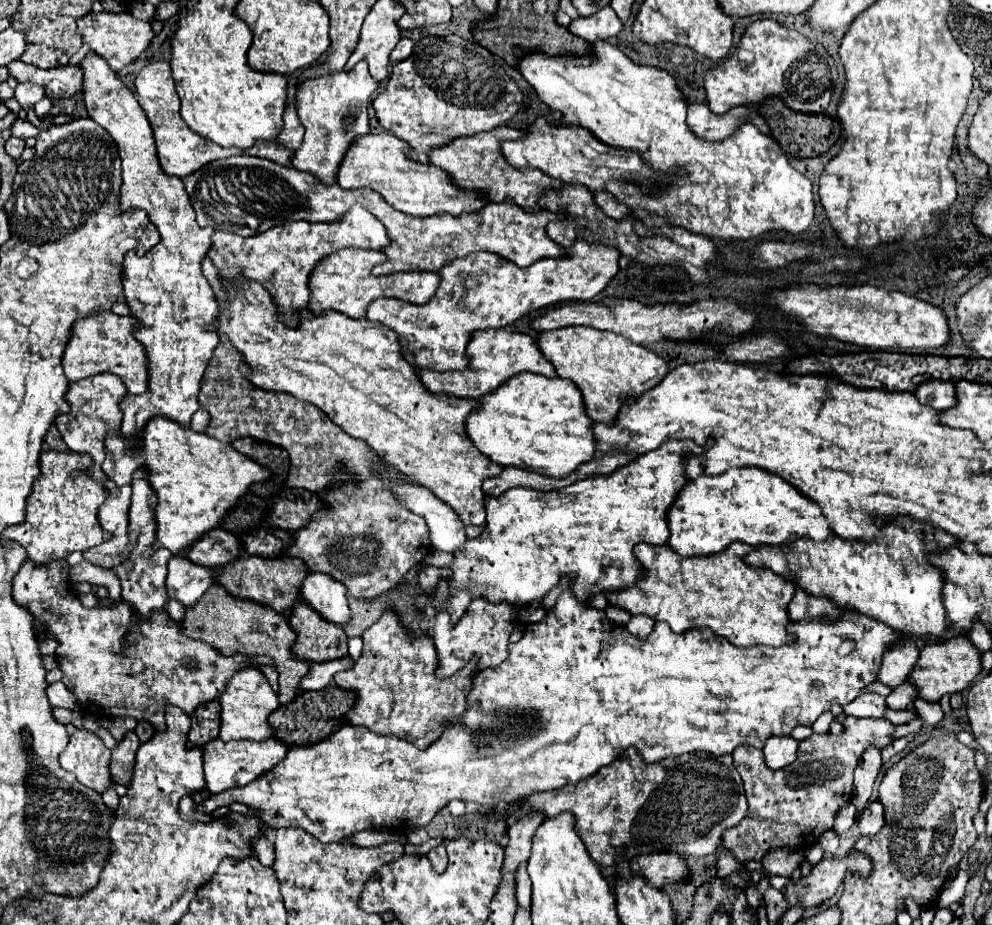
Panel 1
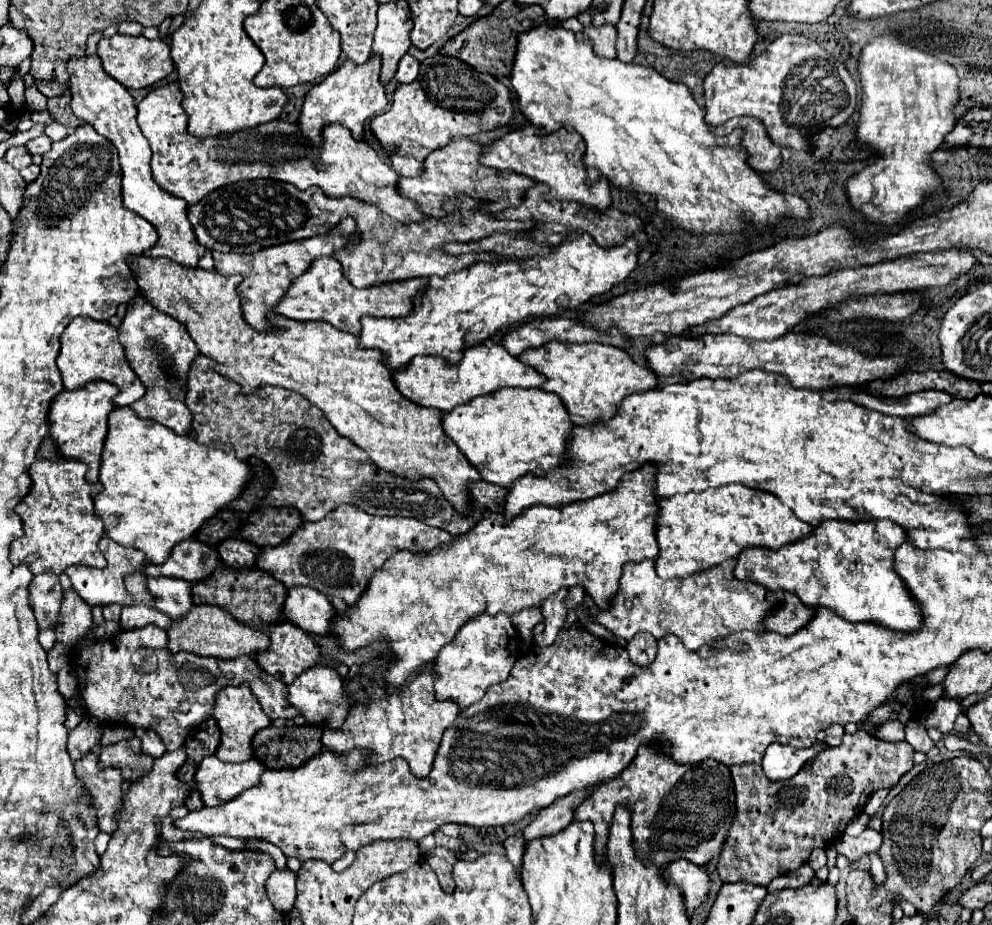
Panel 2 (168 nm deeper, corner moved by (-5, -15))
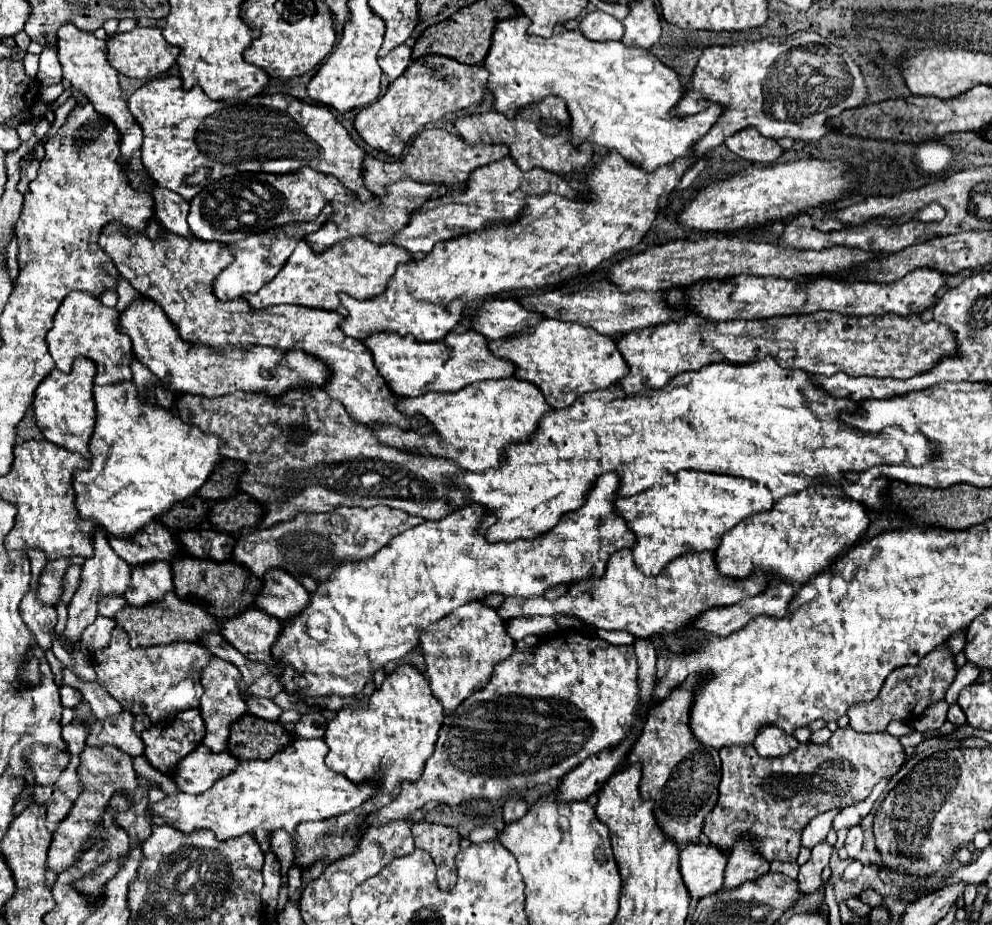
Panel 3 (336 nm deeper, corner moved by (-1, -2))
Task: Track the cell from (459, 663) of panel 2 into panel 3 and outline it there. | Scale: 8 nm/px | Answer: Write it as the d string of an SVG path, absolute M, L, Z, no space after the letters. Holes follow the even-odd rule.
M467 602L421 632L421 648L427 664L427 676L433 695L443 702L445 712L453 712L465 698L481 690L493 672L493 666L505 660L515 642L505 630L503 618L495 608L483 602Z

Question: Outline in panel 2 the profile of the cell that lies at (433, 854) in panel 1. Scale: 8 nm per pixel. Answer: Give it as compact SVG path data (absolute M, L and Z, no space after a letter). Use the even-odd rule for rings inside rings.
M435 847L433 851L425 853L423 857L425 857L425 861L431 865L431 869L437 873L443 891L445 891L445 893L453 893L453 891L455 891L455 881L453 881L451 869L453 869L453 865L455 865L455 861L457 861L455 853L449 851L449 849L445 849L445 847Z

